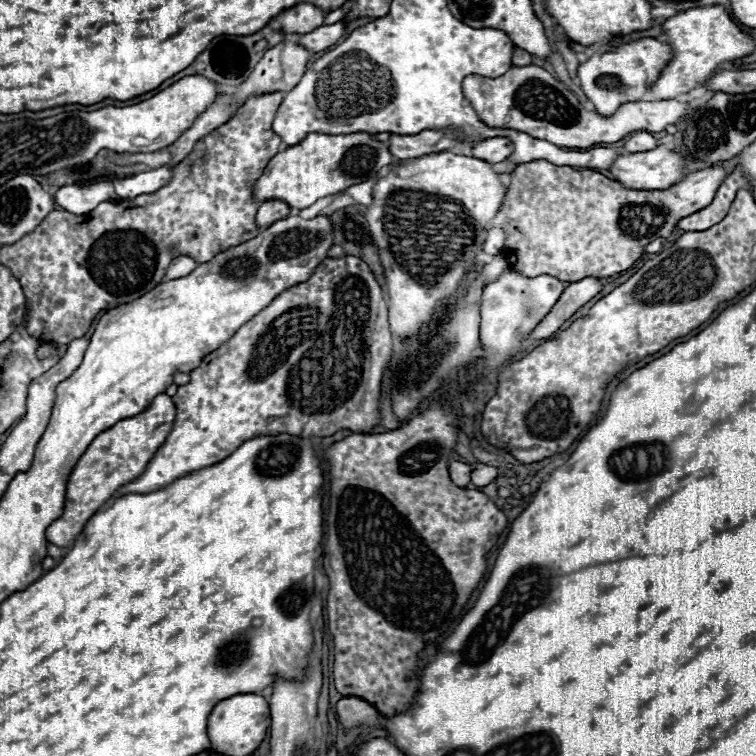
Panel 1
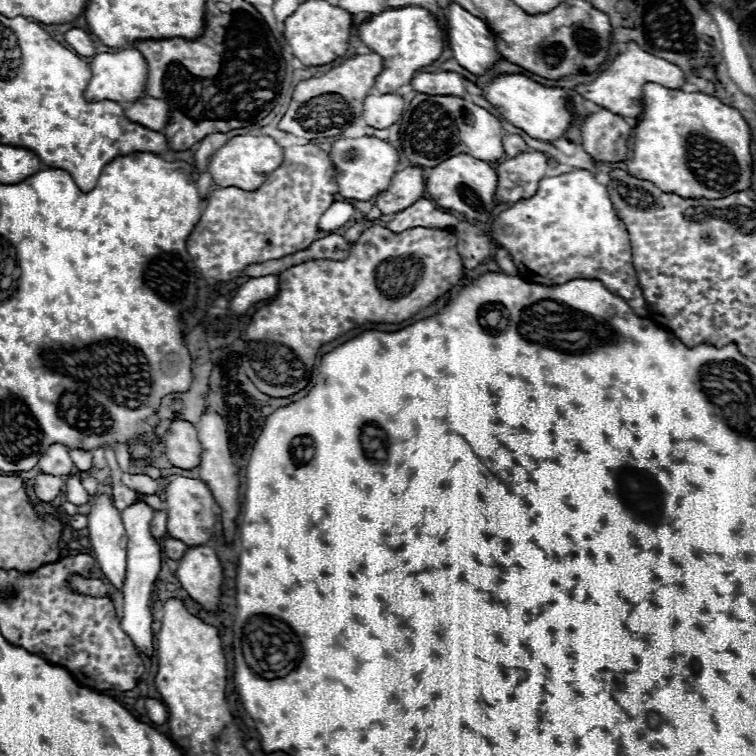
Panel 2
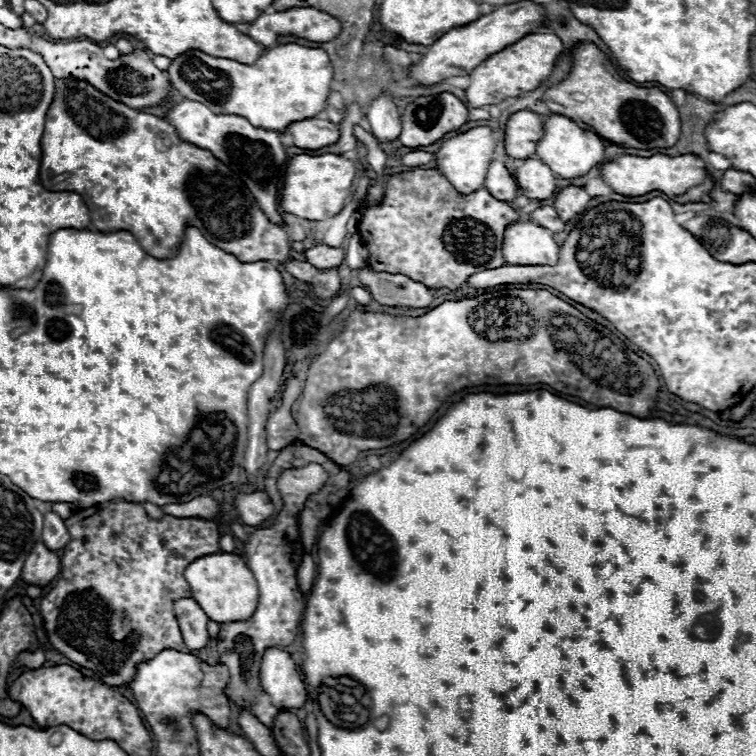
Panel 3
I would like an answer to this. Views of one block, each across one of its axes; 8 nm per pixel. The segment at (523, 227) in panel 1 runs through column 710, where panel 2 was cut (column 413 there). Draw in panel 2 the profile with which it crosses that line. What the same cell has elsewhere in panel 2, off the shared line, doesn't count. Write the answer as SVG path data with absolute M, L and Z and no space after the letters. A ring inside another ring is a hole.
M404 168L398 170L390 186L376 196L376 206L382 210L382 214L394 214L416 202L424 194L424 174L420 168Z

